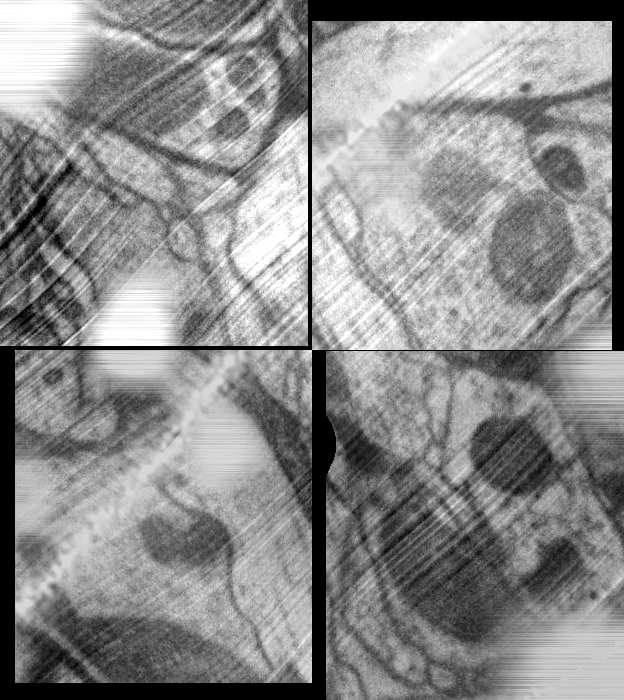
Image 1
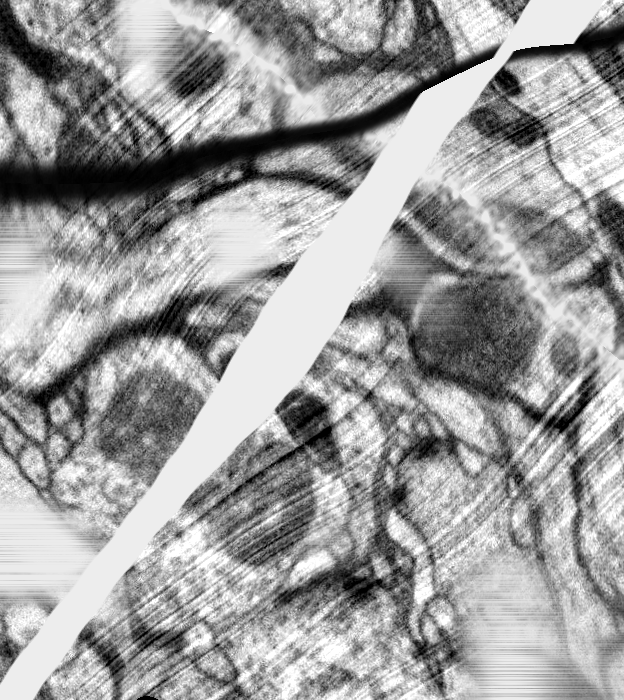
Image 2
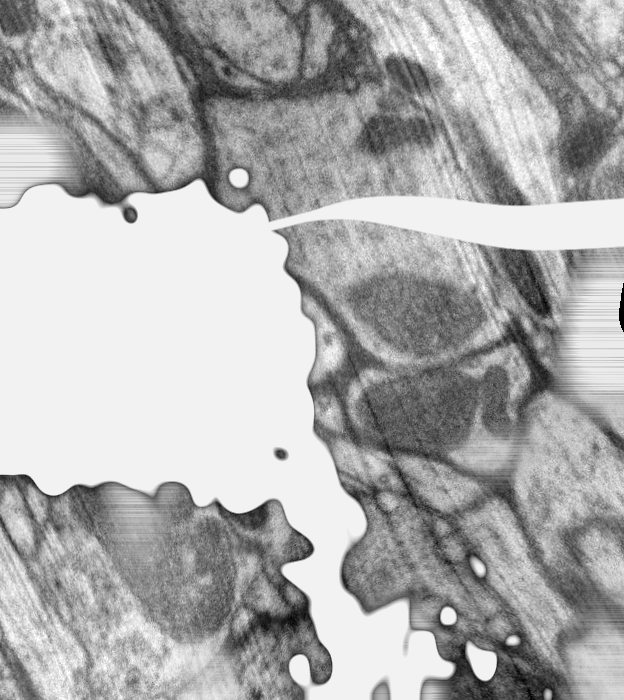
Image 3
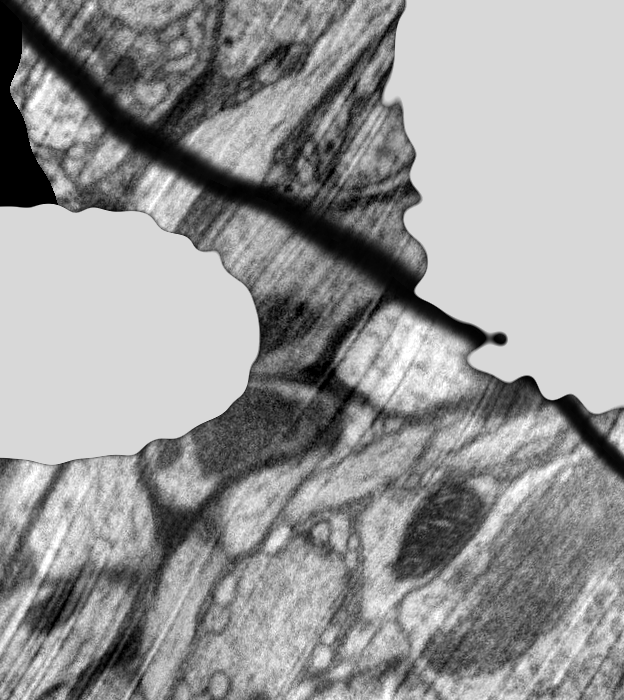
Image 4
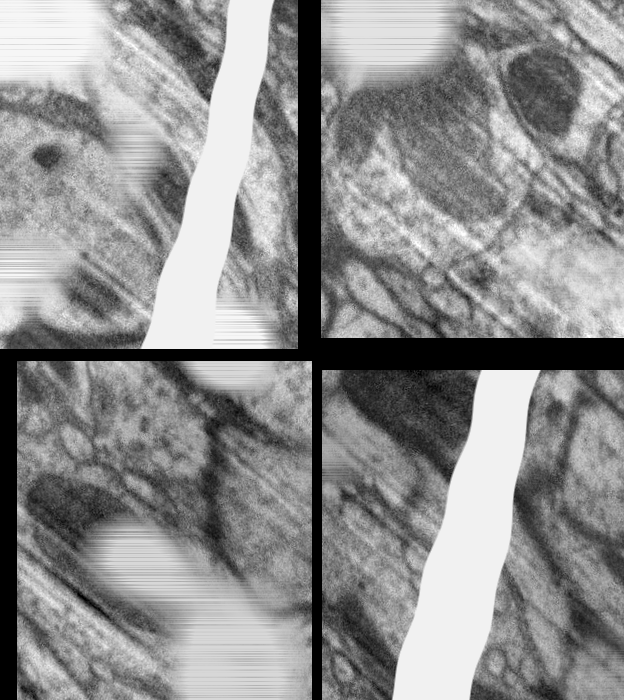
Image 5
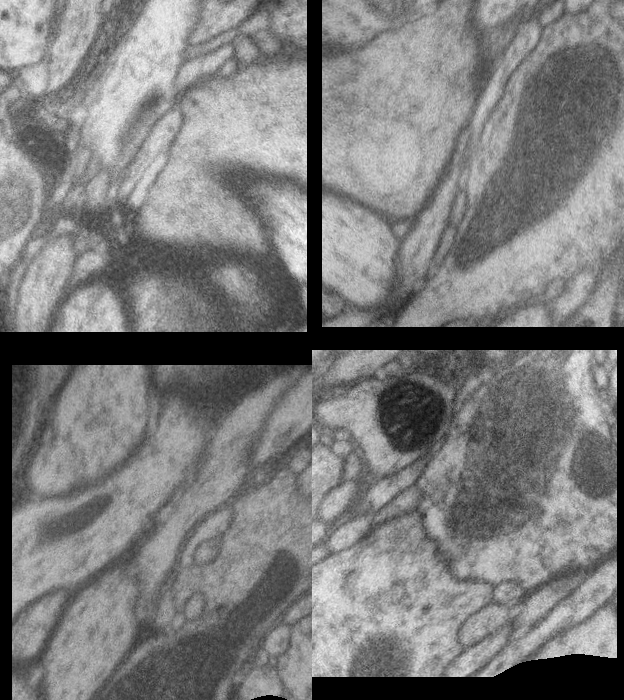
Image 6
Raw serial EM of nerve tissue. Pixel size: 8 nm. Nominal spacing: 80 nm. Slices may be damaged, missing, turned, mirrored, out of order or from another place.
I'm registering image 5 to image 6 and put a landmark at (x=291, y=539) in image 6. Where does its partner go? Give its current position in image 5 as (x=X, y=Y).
(x=343, y=565)

